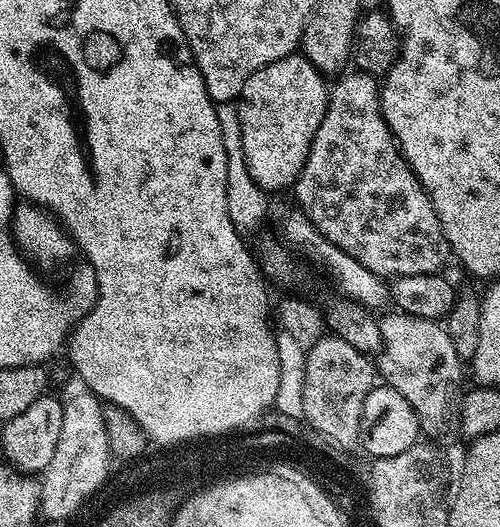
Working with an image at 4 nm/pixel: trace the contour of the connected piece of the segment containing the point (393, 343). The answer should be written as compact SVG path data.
M396 309L390 310L390 312L390 315L382 314L379 319L381 324L380 378L382 375L385 378L382 380L388 386L399 389L399 393L403 393L403 397L407 397L407 401L411 401L417 414L417 420L421 422L421 435L426 440L441 441L437 439L449 439L452 435L456 436L461 429L459 413L461 412L461 396L463 394L463 386L461 387L463 361L456 355L451 337L448 336L446 328L438 320L415 317L408 315L406 311Z

